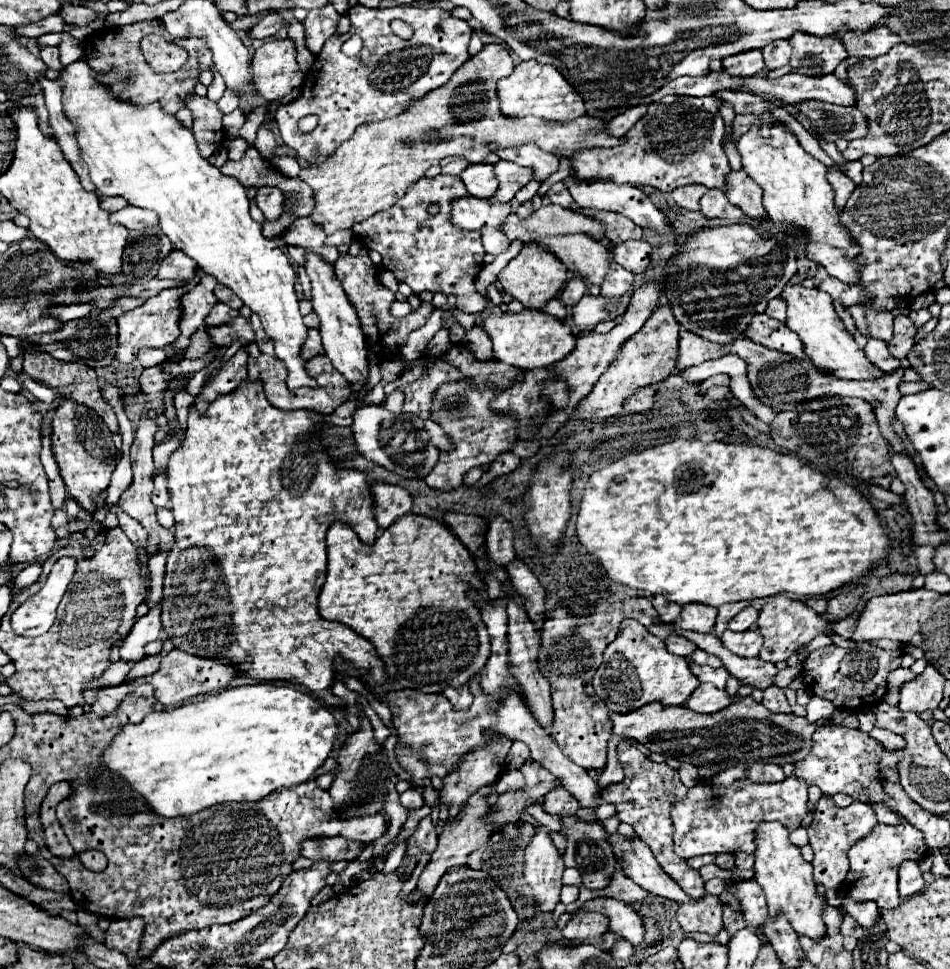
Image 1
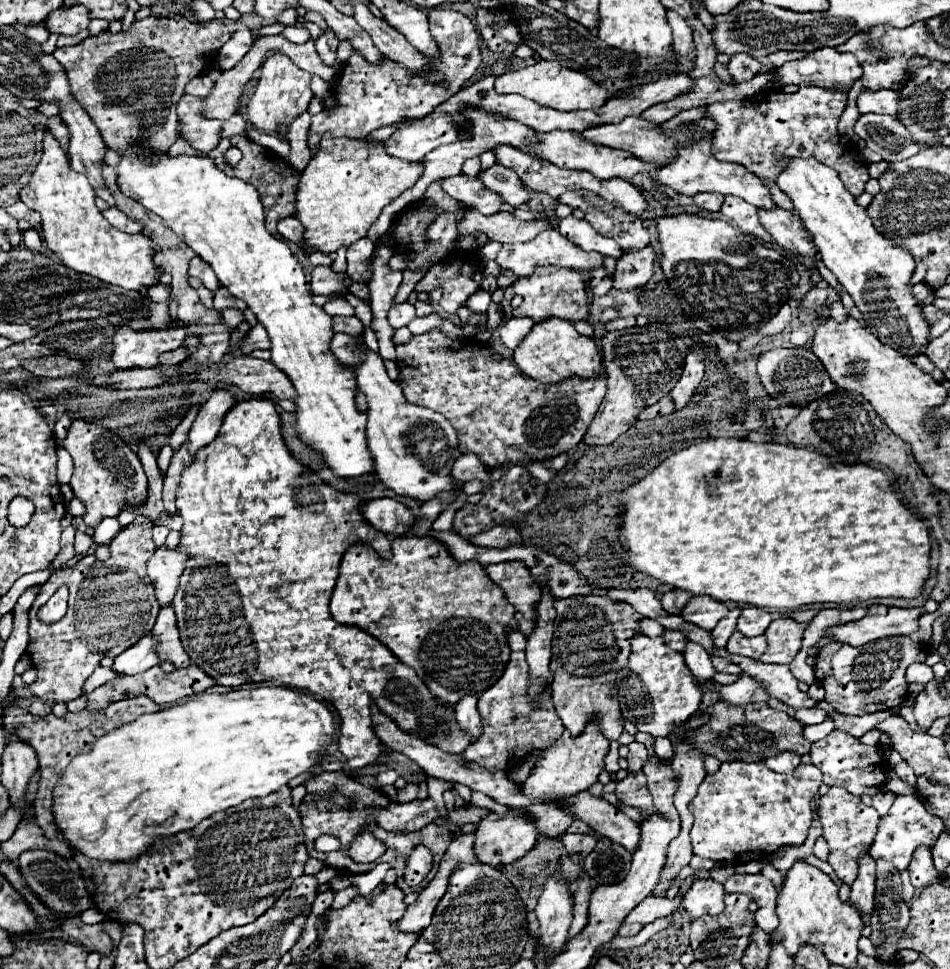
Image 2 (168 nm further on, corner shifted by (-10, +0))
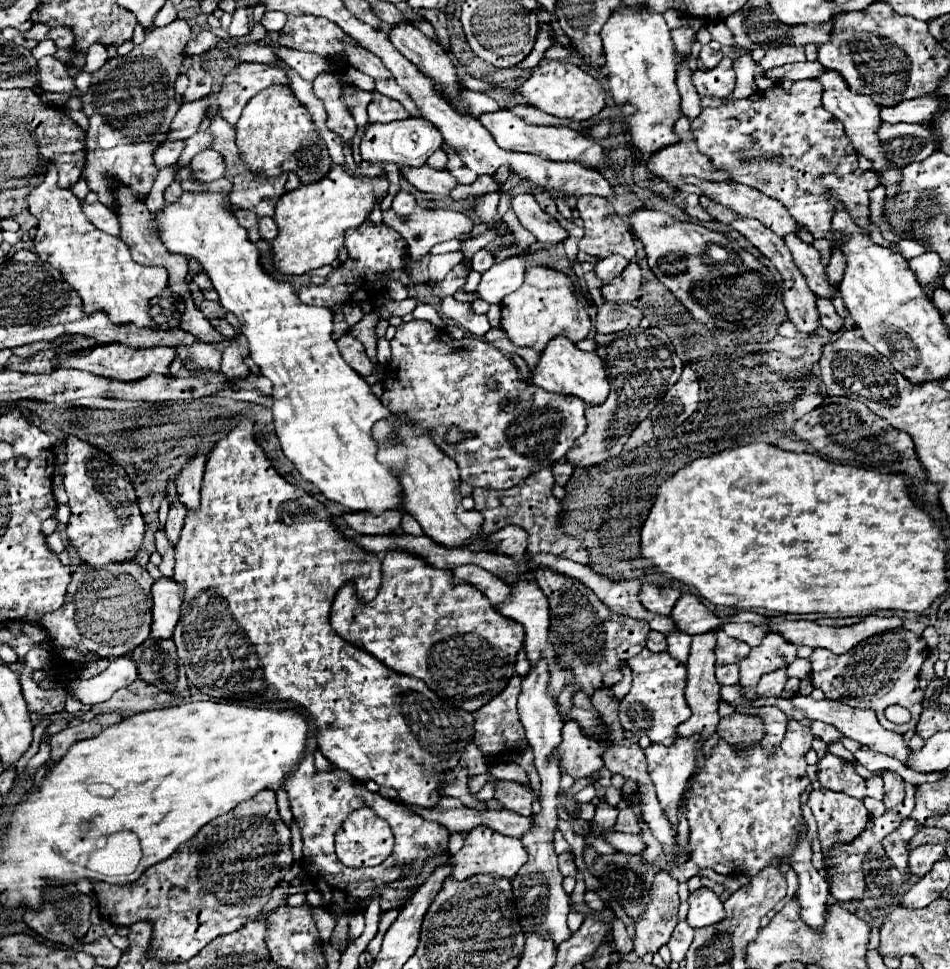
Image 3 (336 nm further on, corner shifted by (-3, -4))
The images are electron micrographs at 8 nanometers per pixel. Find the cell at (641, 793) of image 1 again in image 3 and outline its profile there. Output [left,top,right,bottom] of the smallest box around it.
[687,888,723,928]

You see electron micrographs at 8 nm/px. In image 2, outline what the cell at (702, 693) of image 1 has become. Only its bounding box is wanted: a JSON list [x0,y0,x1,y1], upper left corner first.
[712,674,770,706]

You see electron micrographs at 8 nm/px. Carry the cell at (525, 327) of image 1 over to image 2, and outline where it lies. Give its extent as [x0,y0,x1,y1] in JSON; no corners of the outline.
[514,318,602,384]

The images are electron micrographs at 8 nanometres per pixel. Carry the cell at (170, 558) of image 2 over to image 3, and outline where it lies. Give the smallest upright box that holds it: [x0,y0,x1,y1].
[151,576,183,638]

